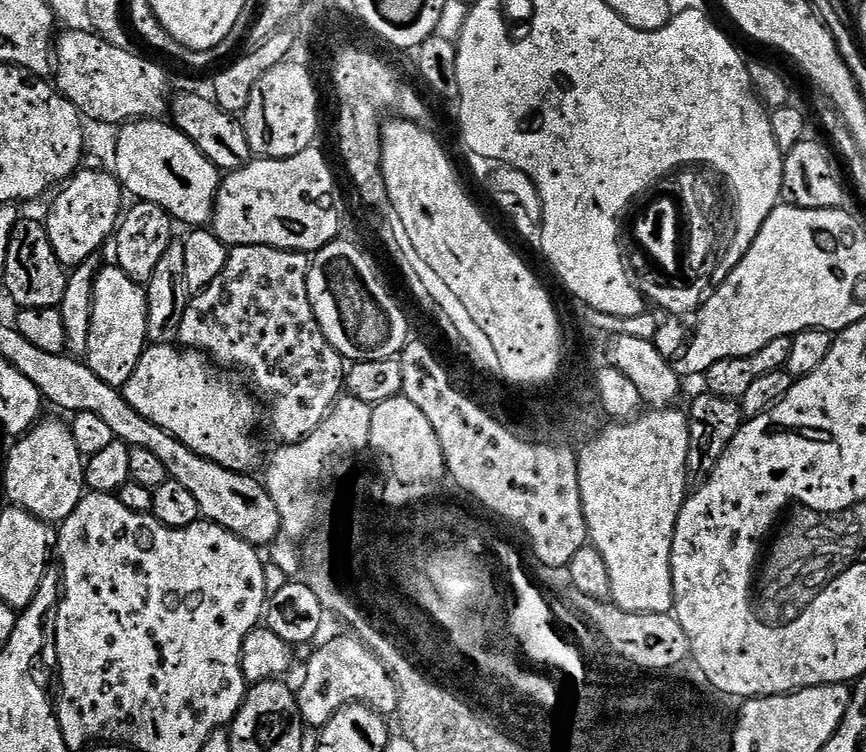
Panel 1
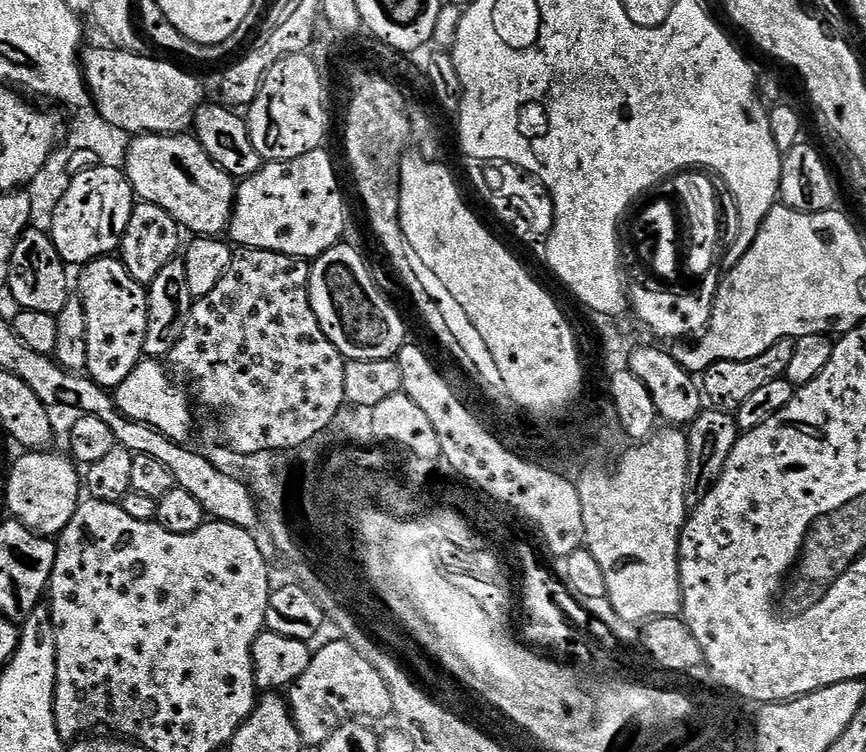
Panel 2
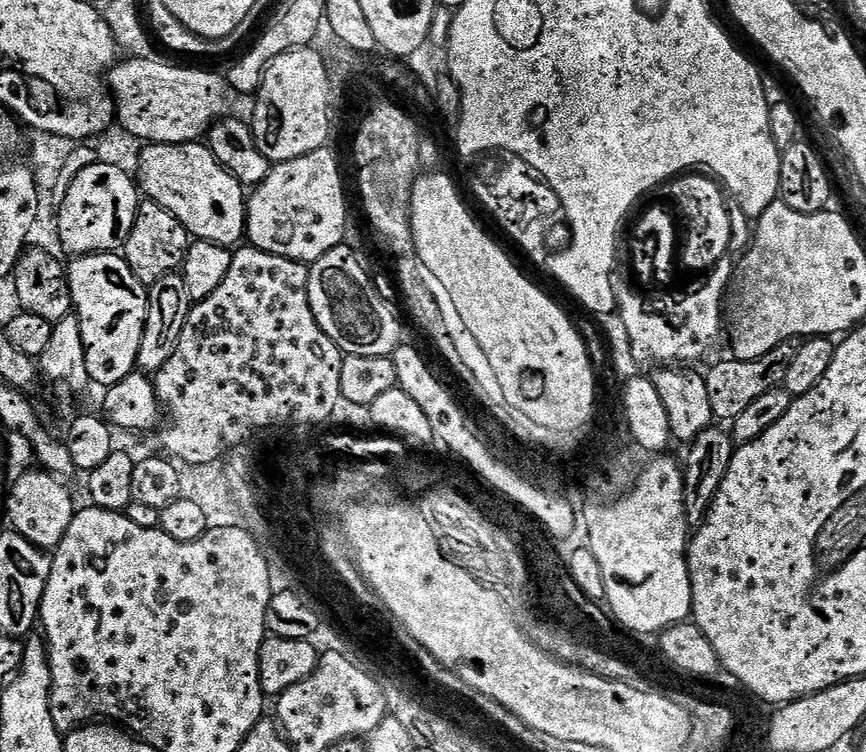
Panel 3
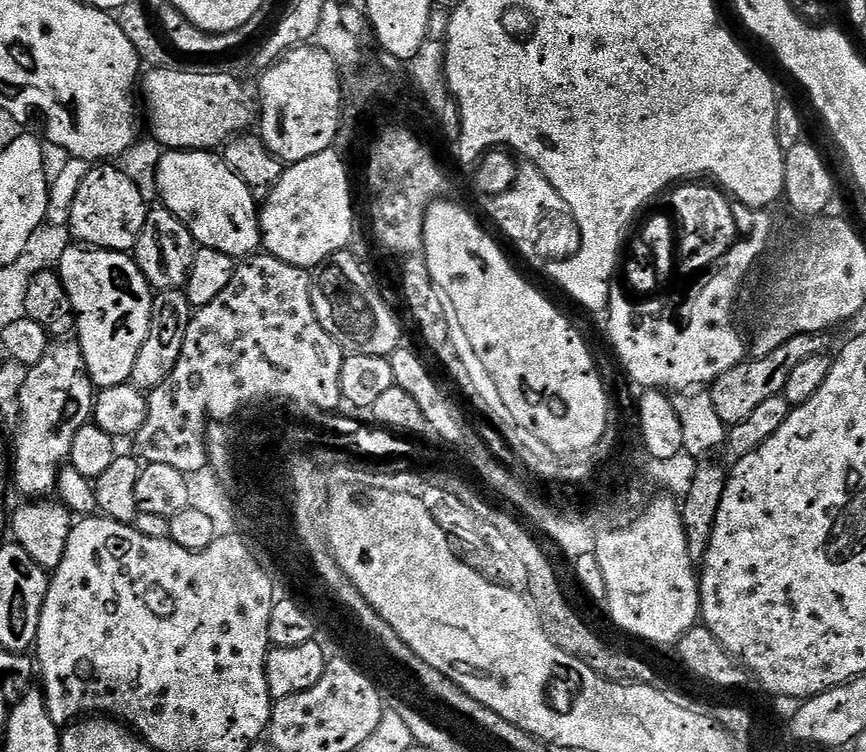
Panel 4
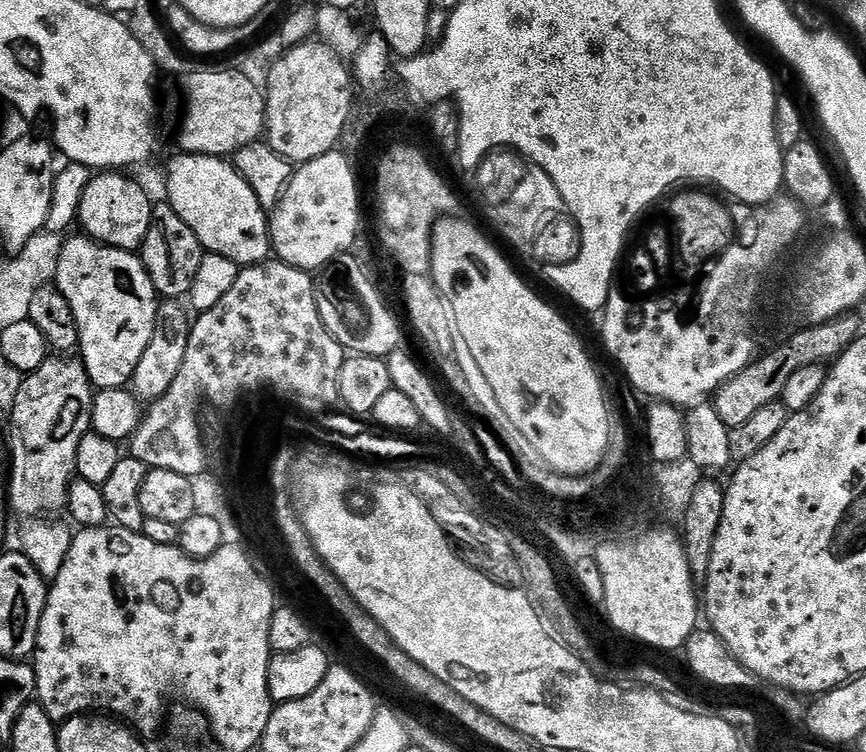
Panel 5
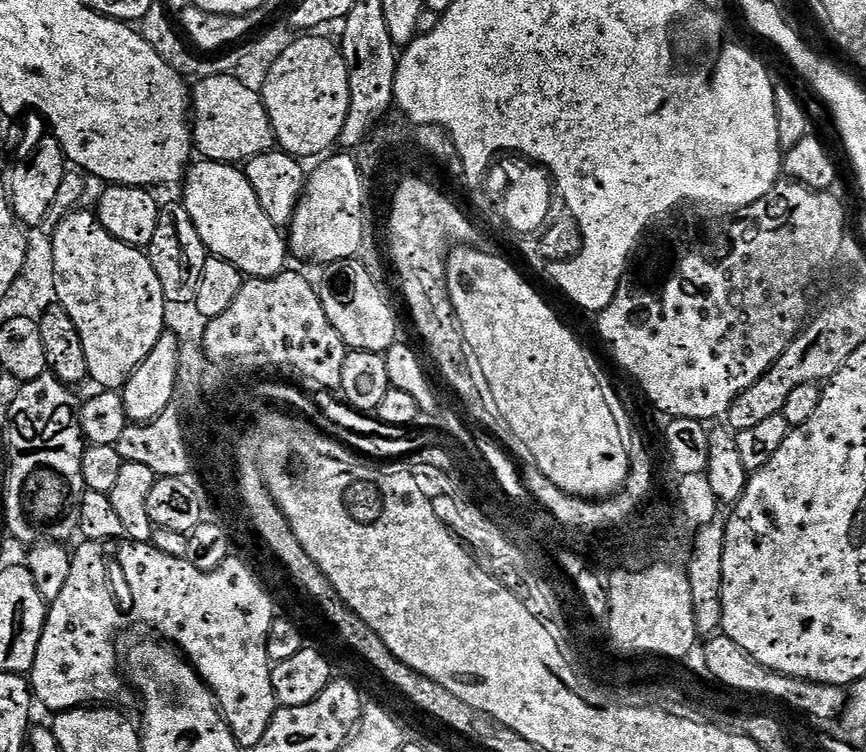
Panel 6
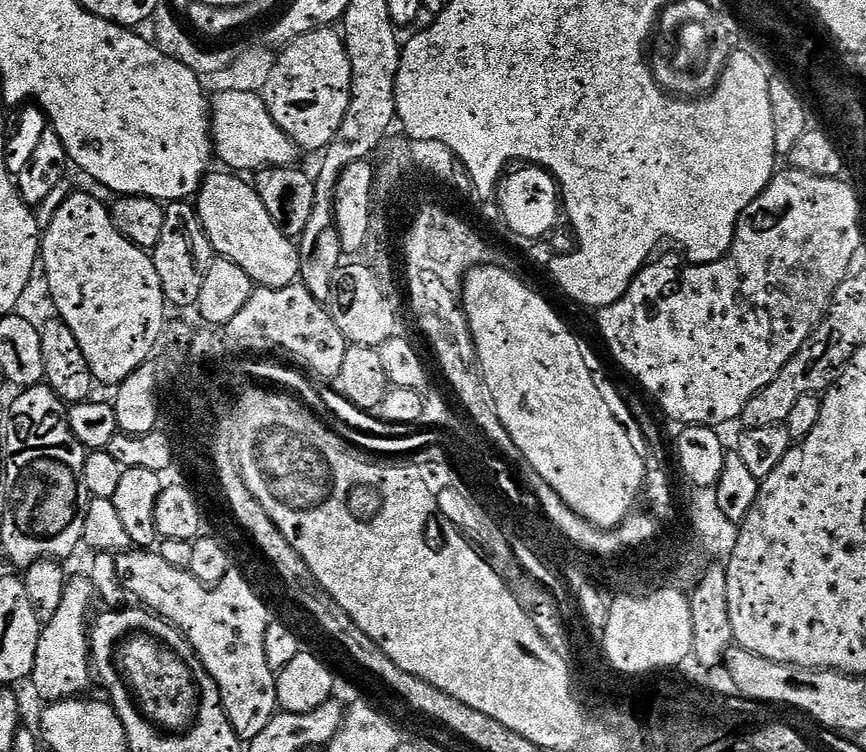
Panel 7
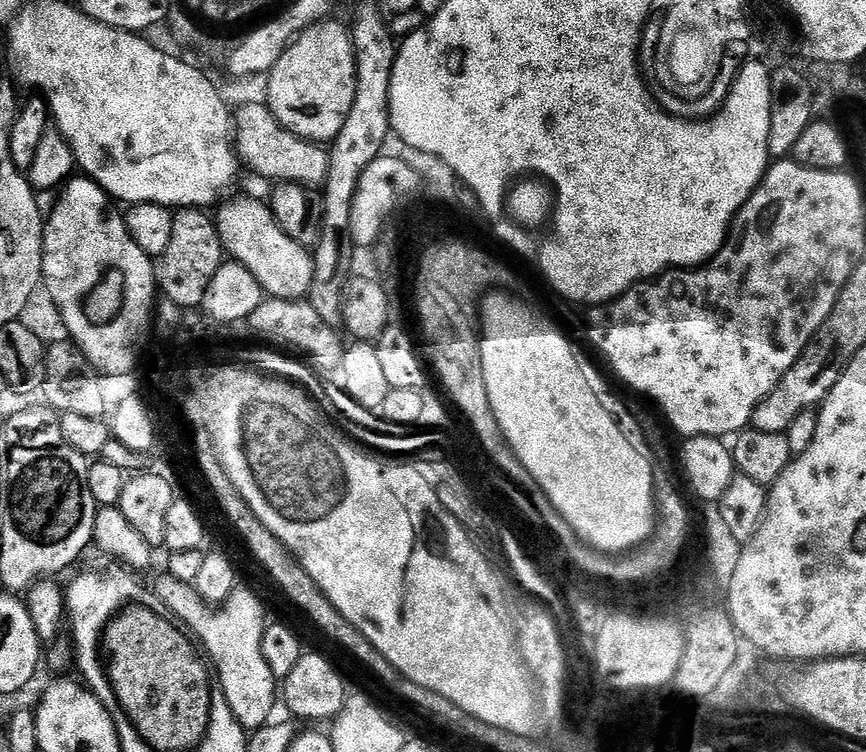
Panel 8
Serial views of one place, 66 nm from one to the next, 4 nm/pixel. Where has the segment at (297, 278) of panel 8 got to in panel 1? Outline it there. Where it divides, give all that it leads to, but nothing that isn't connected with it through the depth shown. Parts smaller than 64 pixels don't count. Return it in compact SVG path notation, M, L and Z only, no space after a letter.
M163 119L134 120L119 129L117 162L114 175L125 193L137 201L154 202L172 215L173 221L188 226L204 226L216 208L216 192L220 189L221 169L216 168L194 146L186 134Z

